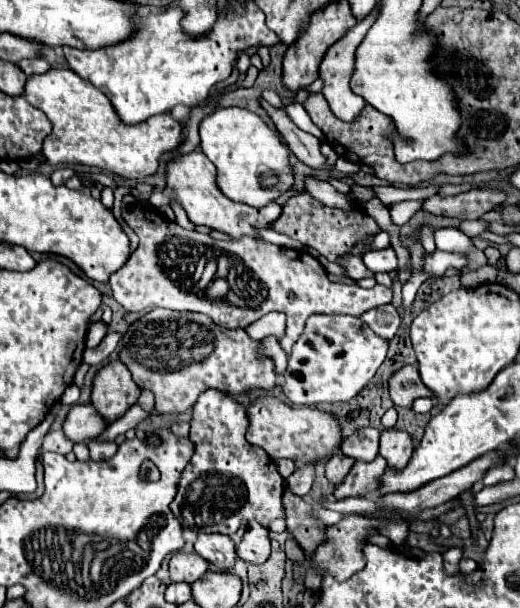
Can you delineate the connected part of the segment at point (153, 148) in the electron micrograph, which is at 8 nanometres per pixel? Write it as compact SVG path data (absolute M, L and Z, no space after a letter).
M50 69L44 75L28 77L24 97L44 111L54 125L42 149L42 155L52 165L80 163L108 169L126 179L144 179L156 173L162 153L174 151L182 143L182 123L170 113L154 115L138 125L126 125L118 119L110 99L72 69Z

